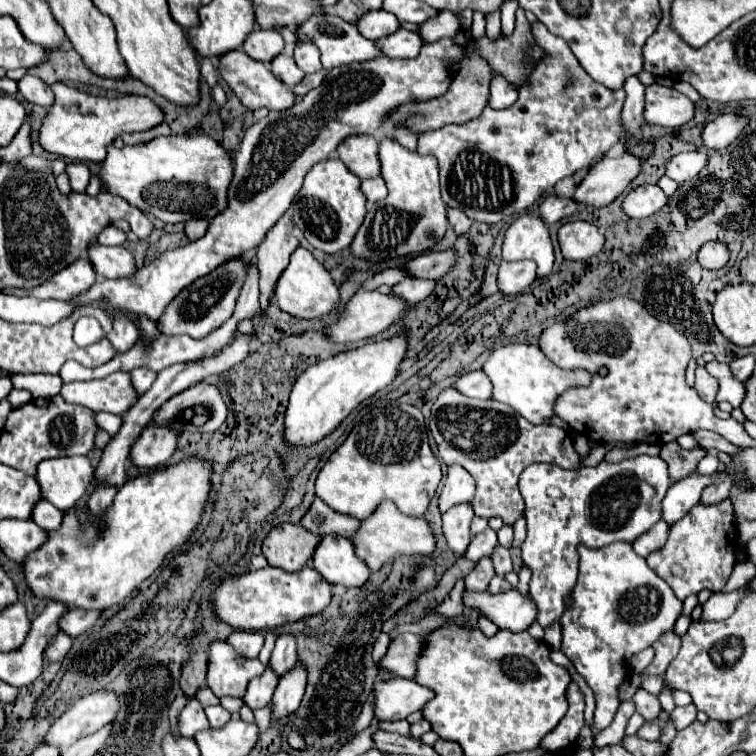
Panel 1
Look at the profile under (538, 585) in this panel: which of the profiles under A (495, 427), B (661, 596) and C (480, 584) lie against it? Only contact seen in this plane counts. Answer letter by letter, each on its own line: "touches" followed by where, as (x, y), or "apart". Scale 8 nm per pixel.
A: touches (538, 463)
B: touches (578, 567)
C: apart

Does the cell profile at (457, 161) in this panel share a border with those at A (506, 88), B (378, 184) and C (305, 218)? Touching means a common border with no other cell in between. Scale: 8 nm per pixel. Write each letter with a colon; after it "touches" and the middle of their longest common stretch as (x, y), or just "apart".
A: touches (508, 106)
B: apart
C: apart

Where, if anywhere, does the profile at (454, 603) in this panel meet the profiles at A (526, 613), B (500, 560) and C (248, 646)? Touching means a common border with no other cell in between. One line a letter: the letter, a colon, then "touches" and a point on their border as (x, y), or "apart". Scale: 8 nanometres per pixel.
A: touches (462, 600)
B: apart
C: apart

